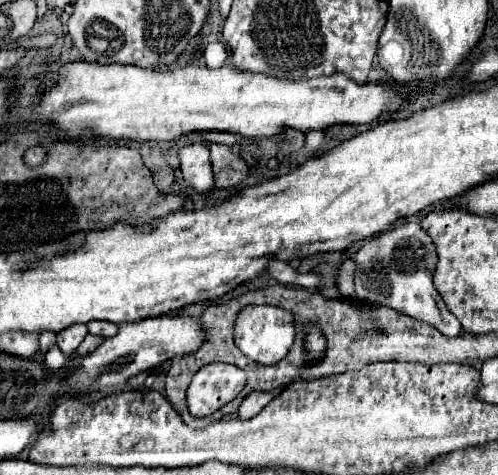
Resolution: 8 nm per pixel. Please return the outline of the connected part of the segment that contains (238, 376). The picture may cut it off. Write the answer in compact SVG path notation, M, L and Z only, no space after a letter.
M207 364L195 376L187 390L187 404L193 416L209 416L231 398L235 398L247 382L243 370L231 364Z

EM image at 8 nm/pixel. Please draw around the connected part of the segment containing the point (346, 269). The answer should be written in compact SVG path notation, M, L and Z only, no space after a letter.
M347 258L347 260L339 266L339 274L337 274L337 290L339 290L341 296L353 296L353 294L355 294L355 286L353 286L355 270L357 270L357 264L355 264L353 258Z

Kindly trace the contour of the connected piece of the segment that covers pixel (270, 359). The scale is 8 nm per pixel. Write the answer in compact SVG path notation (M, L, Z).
M279 306L243 308L235 322L235 344L251 360L261 364L275 364L287 356L295 342L295 316L291 310Z

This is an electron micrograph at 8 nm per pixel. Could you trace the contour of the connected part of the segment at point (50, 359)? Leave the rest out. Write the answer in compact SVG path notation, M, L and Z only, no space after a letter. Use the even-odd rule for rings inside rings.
M53 346L53 348L45 354L45 362L47 362L47 366L55 366L55 368L59 370L59 366L65 366L67 356L63 356L63 354L61 354L59 346Z

